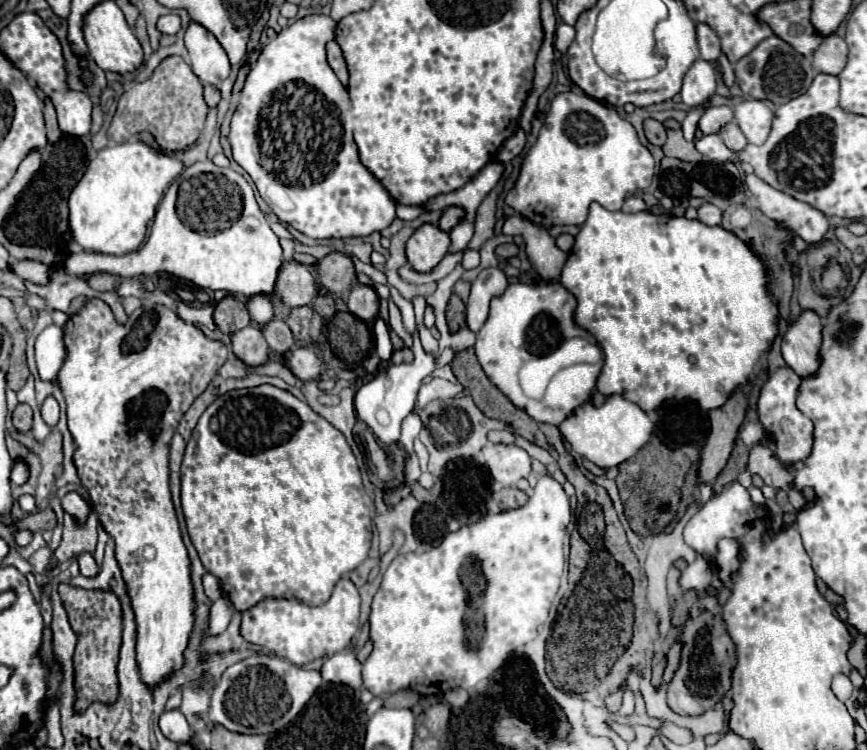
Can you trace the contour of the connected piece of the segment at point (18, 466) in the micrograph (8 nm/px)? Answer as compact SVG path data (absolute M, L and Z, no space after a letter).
M17 459L16 462L13 464L10 481L12 484L15 485L22 485L26 482L29 478L29 470L25 462L21 459Z

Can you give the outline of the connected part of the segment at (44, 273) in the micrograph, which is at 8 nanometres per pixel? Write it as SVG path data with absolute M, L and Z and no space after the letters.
M34 260L14 262L12 272L16 272L22 280L30 280L30 282L36 282L36 284L48 282L48 266L42 264L42 262L34 262Z

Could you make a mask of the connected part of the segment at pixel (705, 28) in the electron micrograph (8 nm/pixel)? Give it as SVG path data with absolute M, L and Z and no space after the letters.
M696 24L696 36L698 36L698 50L700 58L712 62L720 56L720 40L714 34L714 30L708 24Z

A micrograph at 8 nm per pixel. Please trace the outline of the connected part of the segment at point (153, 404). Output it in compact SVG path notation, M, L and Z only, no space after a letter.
M98 298L90 300L78 314L68 318L64 326L64 342L68 356L58 372L58 384L66 398L68 430L76 444L74 464L80 484L90 494L102 528L116 542L116 560L122 570L122 580L126 584L136 620L136 664L140 680L148 688L154 688L170 680L170 676L186 664L184 652L188 648L196 620L190 558L182 542L170 494L170 442L186 410L206 390L210 380L226 362L228 348L208 340L194 324L184 322L176 312L160 304L136 308L128 316L128 322L120 326L114 320L110 308Z

